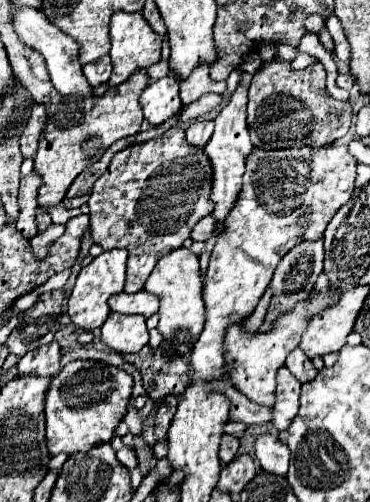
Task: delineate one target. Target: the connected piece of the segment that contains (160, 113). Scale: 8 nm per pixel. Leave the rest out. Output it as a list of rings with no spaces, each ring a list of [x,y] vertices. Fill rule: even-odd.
[[[174,73],[150,83],[142,97],[140,105],[144,109],[144,117],[150,125],[162,125],[174,113],[180,111],[182,101],[178,95],[178,77]]]

